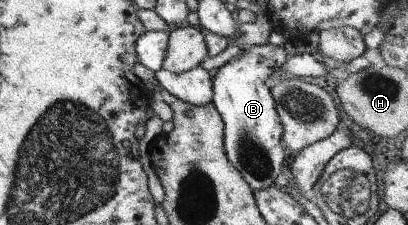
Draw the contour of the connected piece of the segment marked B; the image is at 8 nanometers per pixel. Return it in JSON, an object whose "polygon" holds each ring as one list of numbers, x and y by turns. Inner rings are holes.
{"polygon":[[273,40,266,44,254,44,248,51,241,52,237,57,230,59,219,69,213,72,212,77,212,102,224,121,224,150,231,165,241,173,244,180,251,186,254,193,257,190,269,187,274,181,279,180,281,170,288,159,282,143,282,123,276,110,275,100,270,88,265,84,268,77,275,71,281,70,289,56,285,53,282,43]]}

